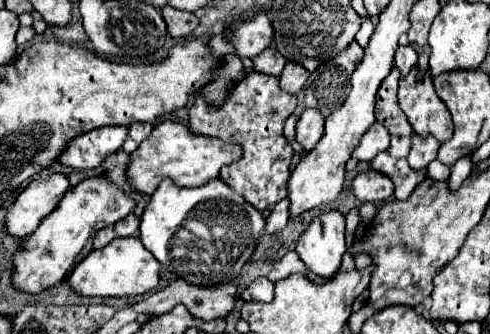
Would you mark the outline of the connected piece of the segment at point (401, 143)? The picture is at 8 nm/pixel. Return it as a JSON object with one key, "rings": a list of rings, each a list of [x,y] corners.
{"rings":[[[392,137],[392,145],[390,145],[388,153],[392,157],[406,157],[410,153],[410,147],[412,147],[410,137]]]}

